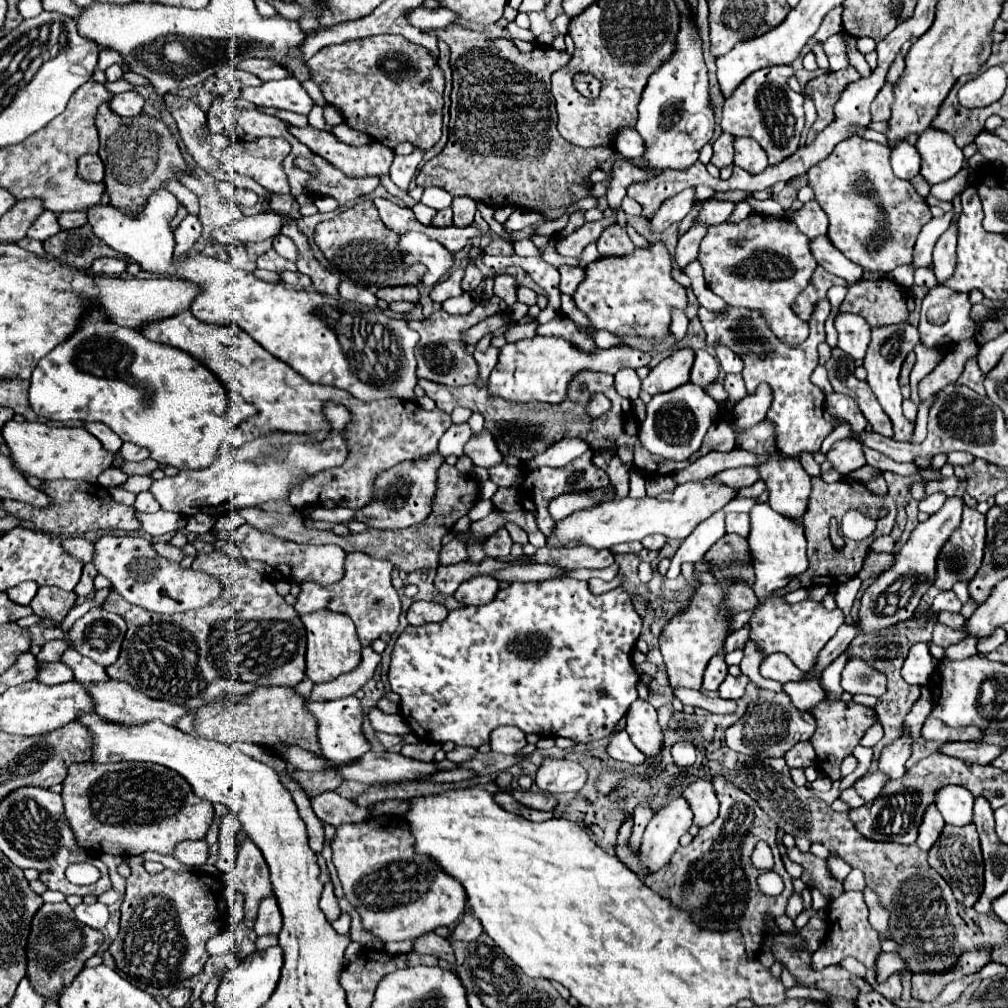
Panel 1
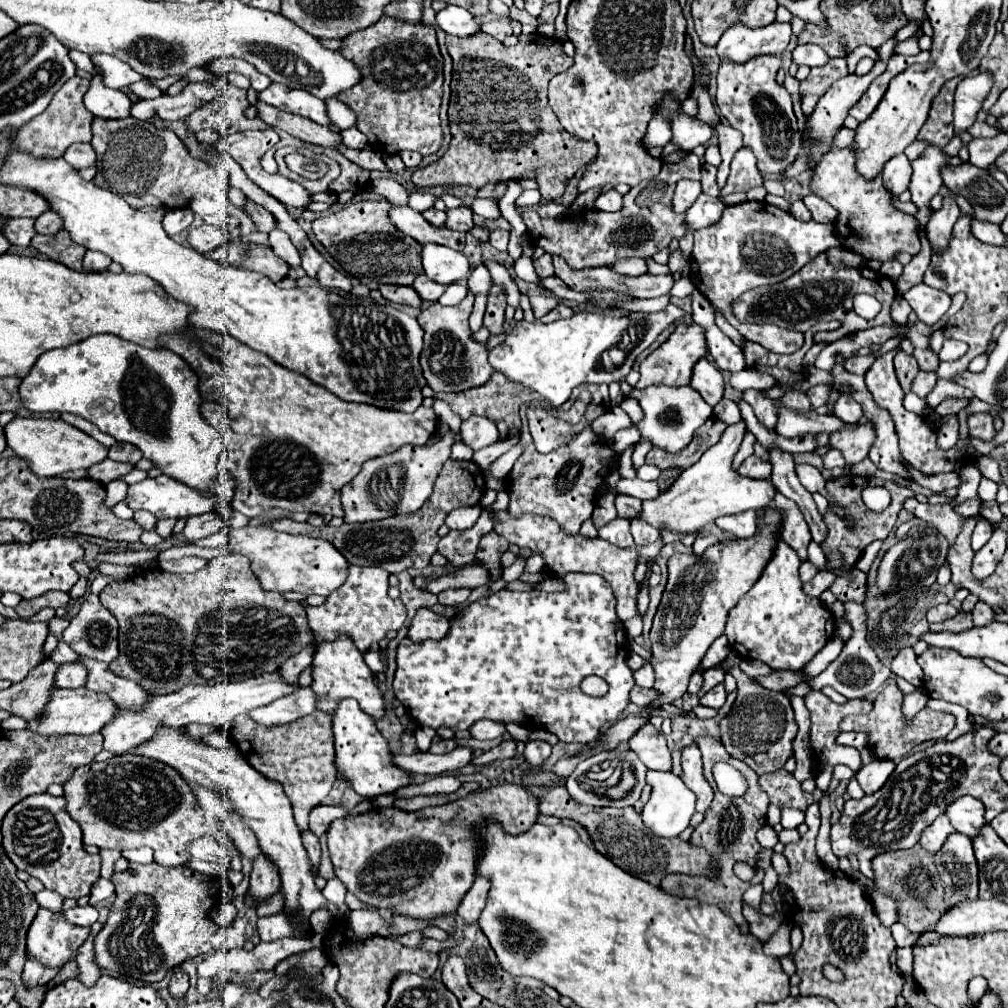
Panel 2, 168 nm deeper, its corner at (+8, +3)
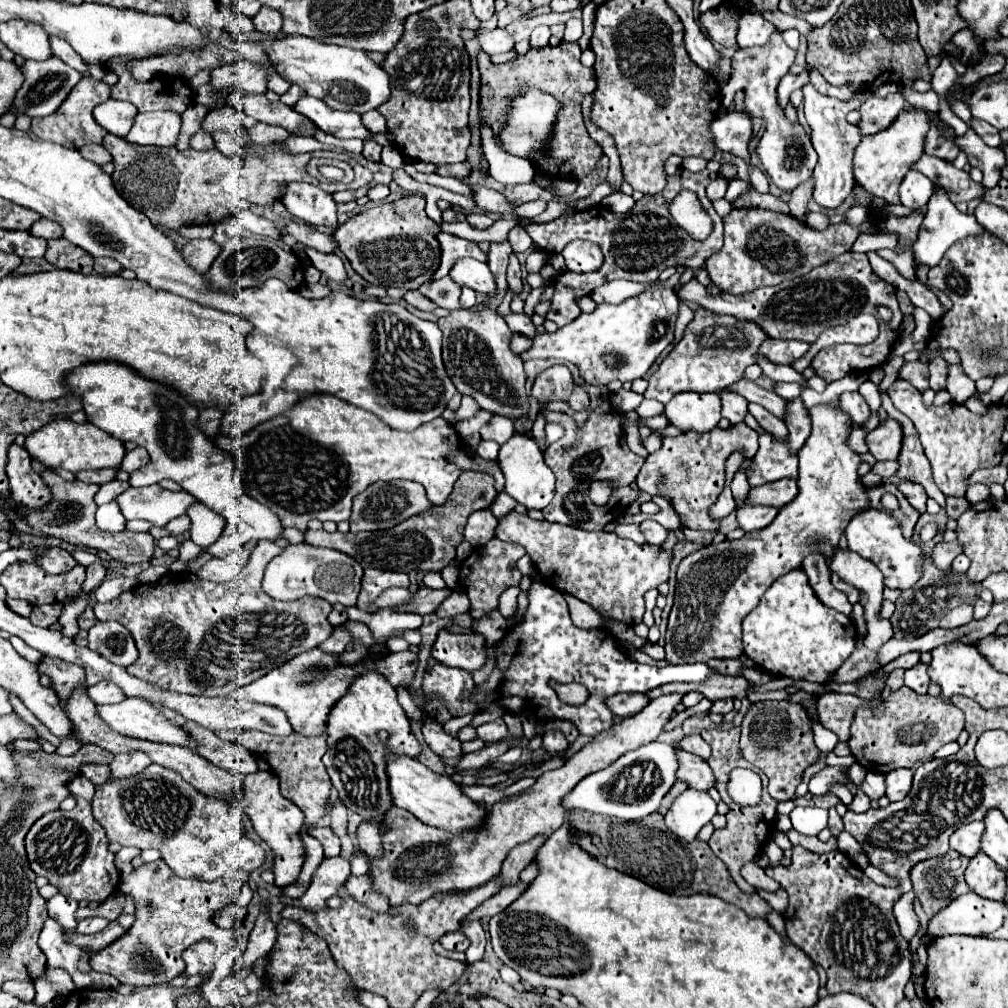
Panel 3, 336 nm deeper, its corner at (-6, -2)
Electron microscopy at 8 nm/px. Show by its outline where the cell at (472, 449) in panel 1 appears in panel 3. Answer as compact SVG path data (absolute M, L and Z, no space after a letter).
M493 416L491 422L487 422L487 424L481 428L481 438L483 438L483 440L493 440L493 442L497 442L497 444L505 444L513 434L515 434L513 420L501 418L501 416Z

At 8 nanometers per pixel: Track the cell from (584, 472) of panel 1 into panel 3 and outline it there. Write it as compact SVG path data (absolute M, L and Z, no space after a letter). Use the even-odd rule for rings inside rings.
M609 404L597 406L587 422L579 426L571 416L563 412L549 412L545 410L547 422L559 422L565 428L565 436L557 442L553 442L545 450L545 464L553 470L557 478L557 490L553 496L553 502L543 510L543 516L547 522L559 522L573 528L583 530L603 530L605 524L615 522L623 514L623 510L639 498L639 490L629 488L631 482L635 482L635 476L639 474L645 458L633 454L625 444L625 432L619 420L619 412L611 408ZM593 480L613 480L615 492L611 496L611 502L603 508L595 506L589 500L589 484Z

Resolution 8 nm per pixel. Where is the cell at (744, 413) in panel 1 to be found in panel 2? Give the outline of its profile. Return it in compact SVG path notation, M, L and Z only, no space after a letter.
M745 421L729 425L723 431L717 445L709 447L709 451L705 451L695 465L685 469L667 491L659 493L659 497L655 499L643 501L641 511L633 519L641 519L651 527L667 529L677 535L689 535L689 533L699 533L705 525L713 523L721 515L767 507L767 503L775 495L773 483L741 477L737 471L733 471L733 457L737 453L737 445L741 445L743 441L745 431L747 431Z

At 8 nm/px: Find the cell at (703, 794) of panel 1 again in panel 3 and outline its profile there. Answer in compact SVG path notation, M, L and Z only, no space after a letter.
M699 734L683 736L683 738L681 738L681 742L679 742L679 748L681 748L681 750L687 750L687 752L697 754L697 756L701 756L703 760L707 760L707 758L709 758L709 754L711 754L709 744L707 744Z

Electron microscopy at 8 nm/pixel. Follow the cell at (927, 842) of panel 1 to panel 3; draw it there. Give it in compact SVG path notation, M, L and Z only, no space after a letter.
M971 822L963 824L953 836L951 836L951 848L957 850L961 856L977 856L981 850L981 836L983 836L983 822Z

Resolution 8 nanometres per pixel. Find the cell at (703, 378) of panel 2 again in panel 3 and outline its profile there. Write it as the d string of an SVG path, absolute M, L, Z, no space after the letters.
M719 392L723 402L723 418L727 418L733 426L741 424L747 416L747 400L735 392Z

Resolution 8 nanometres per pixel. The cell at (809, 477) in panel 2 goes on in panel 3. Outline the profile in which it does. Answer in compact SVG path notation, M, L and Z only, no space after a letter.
M865 510L857 514L847 530L845 530L849 550L857 552L861 558L871 560L883 574L883 584L893 590L907 590L913 588L915 582L923 576L923 558L925 552L919 544L915 544L911 538L905 538L899 522L883 510Z

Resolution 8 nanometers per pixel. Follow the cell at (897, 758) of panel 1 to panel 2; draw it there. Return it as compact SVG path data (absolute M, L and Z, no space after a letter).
M917 689L911 695L905 695L903 697L903 715L905 715L905 719L911 721L917 715L917 711L921 711L925 707L925 701L927 699L929 697L927 697L927 693L923 689Z

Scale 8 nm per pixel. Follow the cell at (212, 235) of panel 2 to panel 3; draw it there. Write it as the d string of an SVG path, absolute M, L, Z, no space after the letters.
M209 238L207 240L189 240L183 248L181 248L181 256L183 256L183 260L191 266L191 268L195 268L199 274L203 274L203 272L207 272L209 270L209 266L213 264L213 260L217 258L217 252L219 252L221 248L215 244L215 242L211 242Z

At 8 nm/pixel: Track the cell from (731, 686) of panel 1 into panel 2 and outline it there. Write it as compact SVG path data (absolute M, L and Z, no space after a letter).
M719 683L719 685L715 685L711 691L707 691L707 693L701 697L701 705L721 709L721 707L723 707L723 703L725 703L725 699L727 699L725 683Z

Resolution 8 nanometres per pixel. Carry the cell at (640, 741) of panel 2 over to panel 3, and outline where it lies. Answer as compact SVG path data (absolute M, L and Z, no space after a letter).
M677 750L677 758L679 758L679 770L677 770L679 780L689 782L689 786L695 790L715 788L717 778L705 760L699 760L699 756L683 750Z

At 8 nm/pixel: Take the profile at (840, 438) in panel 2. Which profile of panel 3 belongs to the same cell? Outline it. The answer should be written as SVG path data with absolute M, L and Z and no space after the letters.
M885 418L873 432L867 436L869 452L877 460L897 460L903 442L903 428L897 420Z

